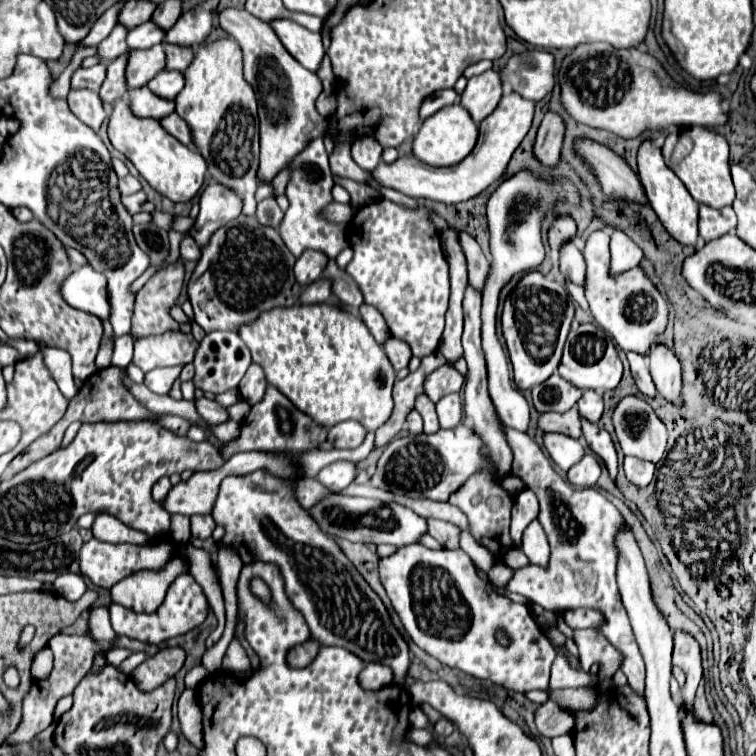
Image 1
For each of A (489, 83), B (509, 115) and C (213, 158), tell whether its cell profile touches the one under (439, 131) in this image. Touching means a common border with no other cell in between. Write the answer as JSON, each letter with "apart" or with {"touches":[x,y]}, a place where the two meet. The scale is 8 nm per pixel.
{"A":{"touches":[469,112]},"B":{"touches":[454,163]},"C":"apart"}

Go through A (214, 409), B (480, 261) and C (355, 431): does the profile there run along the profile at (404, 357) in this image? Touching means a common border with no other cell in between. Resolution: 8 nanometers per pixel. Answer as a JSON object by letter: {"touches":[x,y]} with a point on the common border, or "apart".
{"A":"apart","B":"apart","C":"apart"}

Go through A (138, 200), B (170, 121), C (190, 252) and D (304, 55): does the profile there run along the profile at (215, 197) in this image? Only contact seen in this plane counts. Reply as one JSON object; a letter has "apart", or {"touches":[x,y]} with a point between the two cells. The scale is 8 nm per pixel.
{"A":"apart","B":"apart","C":{"touches":[195,241]},"D":"apart"}

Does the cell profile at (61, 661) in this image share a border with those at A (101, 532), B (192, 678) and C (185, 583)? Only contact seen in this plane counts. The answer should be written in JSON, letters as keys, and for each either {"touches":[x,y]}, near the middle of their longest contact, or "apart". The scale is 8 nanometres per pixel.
{"A":"apart","B":"apart","C":{"touches":[110,622]}}

